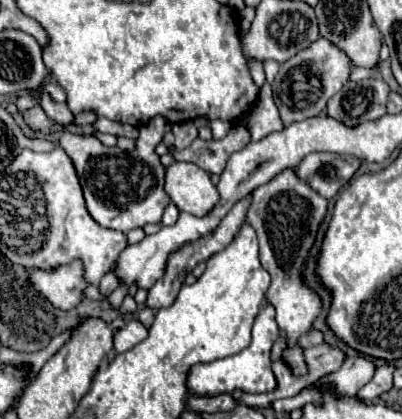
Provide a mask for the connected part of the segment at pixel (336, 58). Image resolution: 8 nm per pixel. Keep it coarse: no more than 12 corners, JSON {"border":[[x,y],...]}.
{"border":[[326,39],[284,61],[272,83],[282,123],[320,115],[350,59]]}

